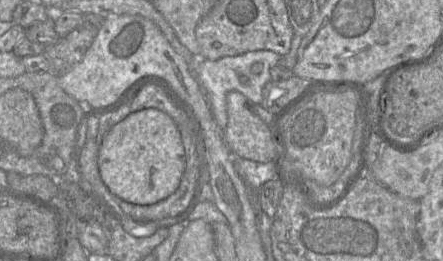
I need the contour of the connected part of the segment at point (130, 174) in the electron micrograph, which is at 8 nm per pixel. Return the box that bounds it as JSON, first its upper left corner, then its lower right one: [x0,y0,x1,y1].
[98,108,185,205]

